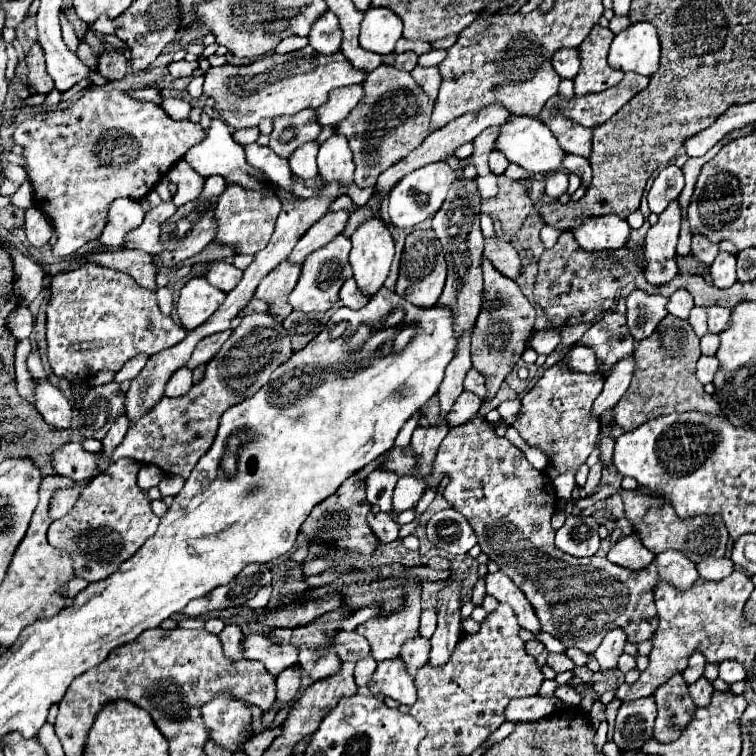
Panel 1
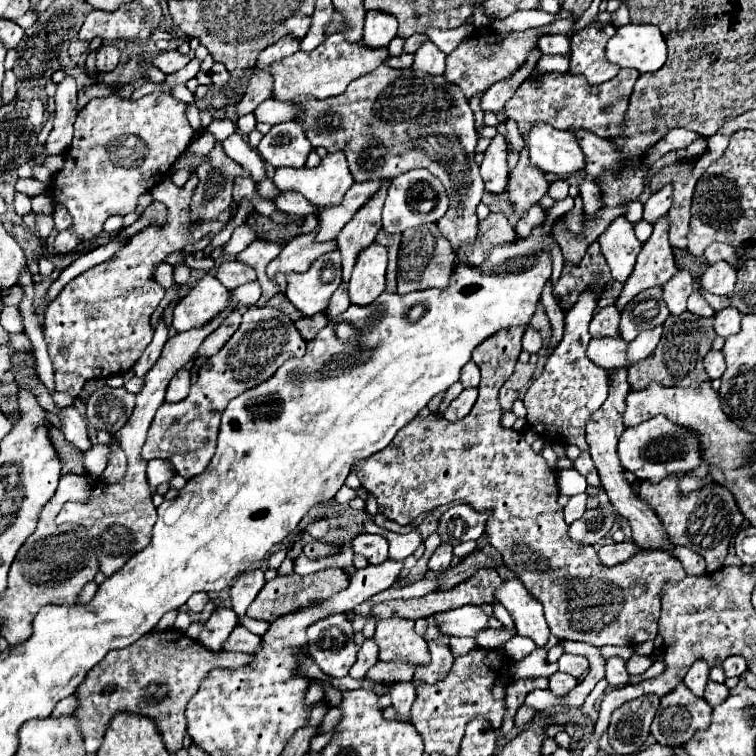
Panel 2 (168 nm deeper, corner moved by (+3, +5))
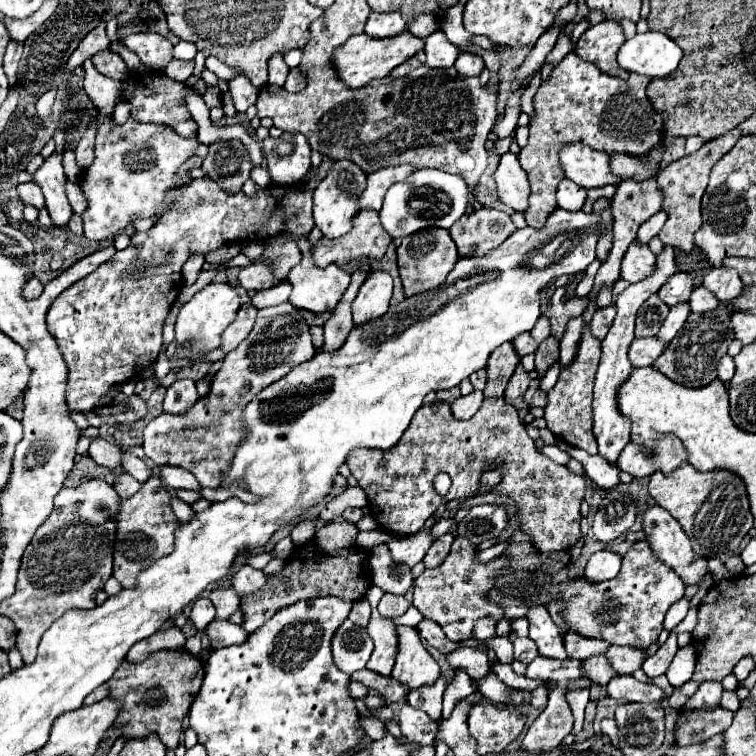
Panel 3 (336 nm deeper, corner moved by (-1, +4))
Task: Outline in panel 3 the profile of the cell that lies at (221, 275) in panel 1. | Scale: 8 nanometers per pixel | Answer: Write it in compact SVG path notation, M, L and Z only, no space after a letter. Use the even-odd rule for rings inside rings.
M251 264L241 268L237 280L245 290L263 290L263 288L271 288L279 284L279 280L269 272L269 268L261 264Z

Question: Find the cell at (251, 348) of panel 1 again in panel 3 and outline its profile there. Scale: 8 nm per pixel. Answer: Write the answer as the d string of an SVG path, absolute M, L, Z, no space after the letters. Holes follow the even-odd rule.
M289 302L275 308L259 310L257 322L249 336L223 358L223 366L213 376L209 394L199 398L191 406L189 414L165 414L161 412L145 426L143 450L145 456L157 466L171 464L189 470L201 486L217 488L221 474L231 464L235 446L241 442L241 410L263 388L283 378L293 366L313 358L315 348L311 344L309 326L301 318L299 310Z

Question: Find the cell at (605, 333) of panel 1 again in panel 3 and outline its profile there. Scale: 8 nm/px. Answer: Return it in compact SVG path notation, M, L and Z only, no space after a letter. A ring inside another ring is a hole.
M607 306L607 308L599 308L591 320L591 334L599 340L603 340L611 328L615 320L615 306Z

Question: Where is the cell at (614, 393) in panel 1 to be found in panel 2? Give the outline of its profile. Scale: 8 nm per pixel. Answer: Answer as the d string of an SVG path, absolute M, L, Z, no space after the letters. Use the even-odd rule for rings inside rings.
M657 325L649 331L643 331L639 337L635 337L631 343L629 343L629 365L645 359L647 355L653 353L653 349L657 347L659 339L661 339L661 333L663 333L663 325Z

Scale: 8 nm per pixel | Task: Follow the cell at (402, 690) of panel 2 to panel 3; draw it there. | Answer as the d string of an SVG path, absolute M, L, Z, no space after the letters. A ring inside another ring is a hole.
M405 704L399 710L397 722L399 722L403 736L409 742L417 742L421 746L433 744L433 738L435 738L435 732L437 732L437 722L433 722L425 712Z

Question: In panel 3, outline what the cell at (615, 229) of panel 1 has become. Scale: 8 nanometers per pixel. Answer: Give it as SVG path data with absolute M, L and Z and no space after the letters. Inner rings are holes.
M633 240L621 262L621 278L627 282L639 282L651 276L653 268L655 254L649 250L649 246L641 246L637 240Z

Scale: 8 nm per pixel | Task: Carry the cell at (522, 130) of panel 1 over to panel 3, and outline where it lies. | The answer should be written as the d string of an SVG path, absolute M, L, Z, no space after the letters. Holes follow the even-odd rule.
M571 142L561 146L559 158L565 176L583 188L601 188L605 184L621 182L609 170L609 156L581 142Z

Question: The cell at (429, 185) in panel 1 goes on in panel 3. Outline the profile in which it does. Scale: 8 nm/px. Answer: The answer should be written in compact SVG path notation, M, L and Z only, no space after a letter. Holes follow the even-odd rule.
M425 168L413 172L409 178L405 178L405 182L397 182L393 184L393 188L387 190L379 216L383 228L393 238L403 238L421 228L433 228L433 226L451 228L463 216L467 202L469 202L469 190L463 178L443 170Z

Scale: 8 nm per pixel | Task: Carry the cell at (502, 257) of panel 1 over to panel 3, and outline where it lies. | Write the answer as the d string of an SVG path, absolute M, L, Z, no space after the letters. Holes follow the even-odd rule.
M481 208L471 216L459 218L451 226L451 238L459 248L461 258L485 256L515 232L511 216L499 210Z

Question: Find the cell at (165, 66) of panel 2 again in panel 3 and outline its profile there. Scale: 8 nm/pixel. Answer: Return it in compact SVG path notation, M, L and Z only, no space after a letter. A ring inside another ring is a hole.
M139 32L125 36L123 44L139 56L143 64L147 64L151 70L165 70L167 64L175 58L173 56L173 44L155 34L155 32Z

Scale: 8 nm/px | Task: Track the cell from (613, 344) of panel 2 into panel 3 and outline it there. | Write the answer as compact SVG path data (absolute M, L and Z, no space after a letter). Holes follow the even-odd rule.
M635 338L629 346L629 362L639 368L639 366L651 366L653 360L667 348L657 338Z

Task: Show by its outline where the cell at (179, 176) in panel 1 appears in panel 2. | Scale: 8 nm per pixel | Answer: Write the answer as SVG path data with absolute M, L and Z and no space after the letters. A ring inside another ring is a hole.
M193 173L189 181L183 187L173 185L173 181L167 177L153 189L153 201L161 201L167 207L167 223L165 225L155 225L151 223L149 227L141 229L137 235L133 235L125 247L121 247L121 253L117 253L113 259L81 273L81 277L75 277L59 295L55 301L49 303L47 313L45 313L45 341L49 345L49 355L53 361L55 369L55 385L57 391L69 393L71 397L77 397L79 391L85 387L89 379L97 377L111 377L111 375L121 375L129 371L135 361L141 357L145 347L153 339L153 327L151 327L151 315L159 307L165 289L155 281L155 267L165 261L167 255L175 251L183 251L185 245L197 243L207 235L217 235L225 225L237 215L237 207L229 207L227 211L219 213L213 221L191 221L189 217L189 205L191 205L191 195L197 187L199 179Z

